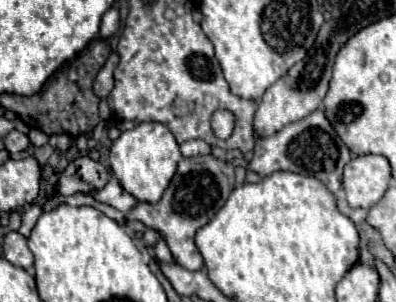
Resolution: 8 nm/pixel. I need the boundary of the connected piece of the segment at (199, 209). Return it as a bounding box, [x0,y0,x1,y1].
[42,155,234,271]

